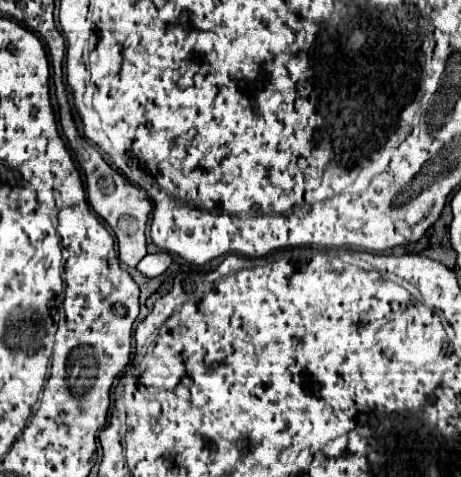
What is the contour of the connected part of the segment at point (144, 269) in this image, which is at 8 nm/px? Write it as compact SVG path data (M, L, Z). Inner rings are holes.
M154 253L154 255L146 255L140 263L138 263L138 271L142 273L142 275L146 275L146 277L158 277L158 275L162 275L166 269L168 269L168 265L170 265L170 255L168 253Z

